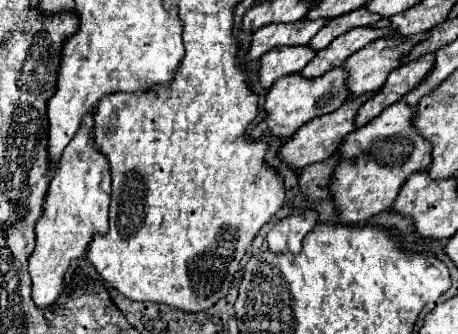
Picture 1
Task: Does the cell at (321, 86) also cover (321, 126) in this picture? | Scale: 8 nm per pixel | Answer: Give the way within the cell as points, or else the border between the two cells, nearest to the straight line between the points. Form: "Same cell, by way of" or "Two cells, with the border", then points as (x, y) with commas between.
Two cells, with the border (284, 141), (293, 137), (312, 119), (333, 113), (336, 109), (339, 109), (350, 97)

